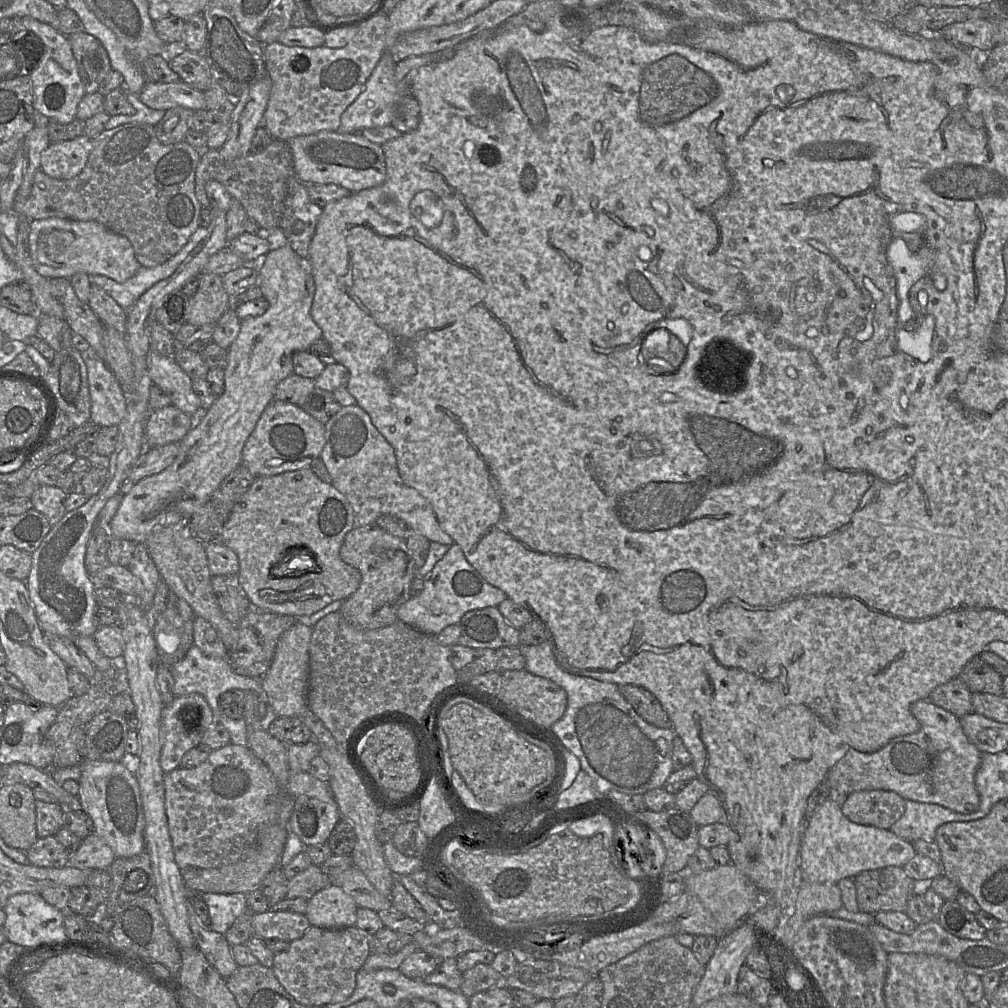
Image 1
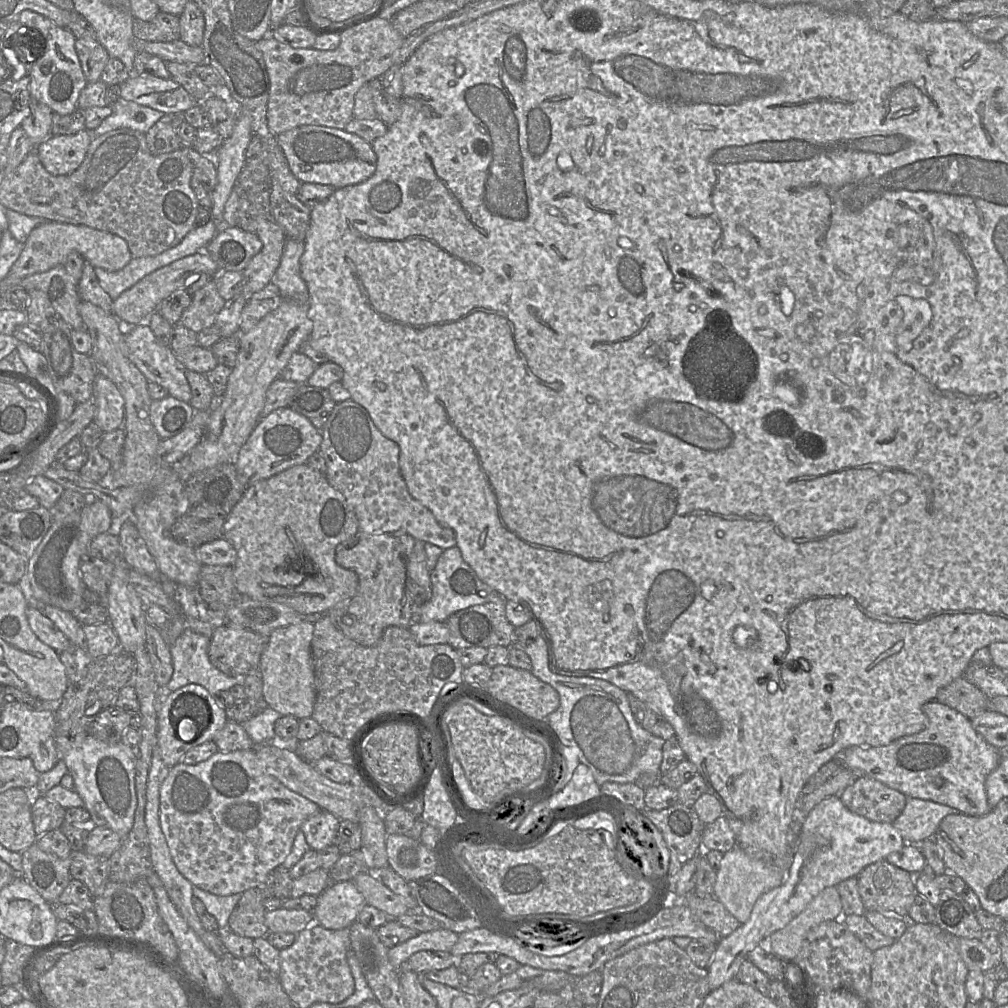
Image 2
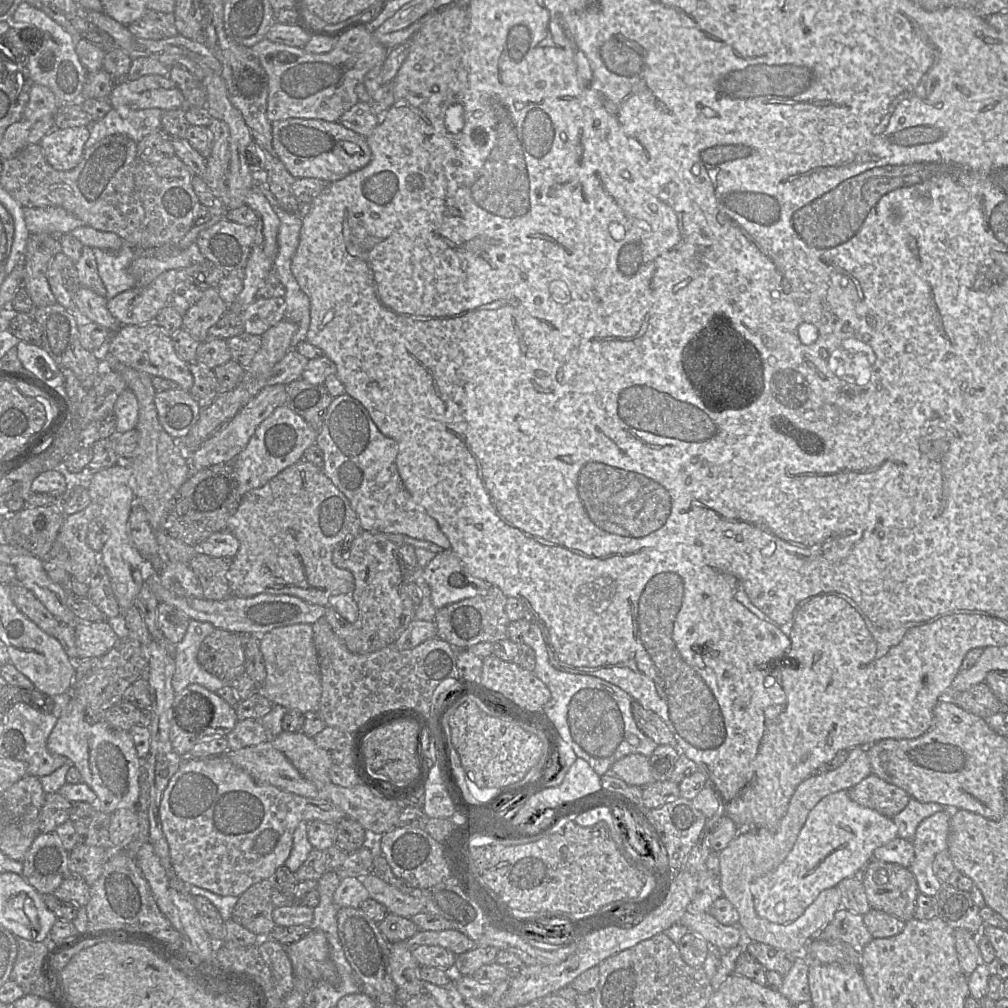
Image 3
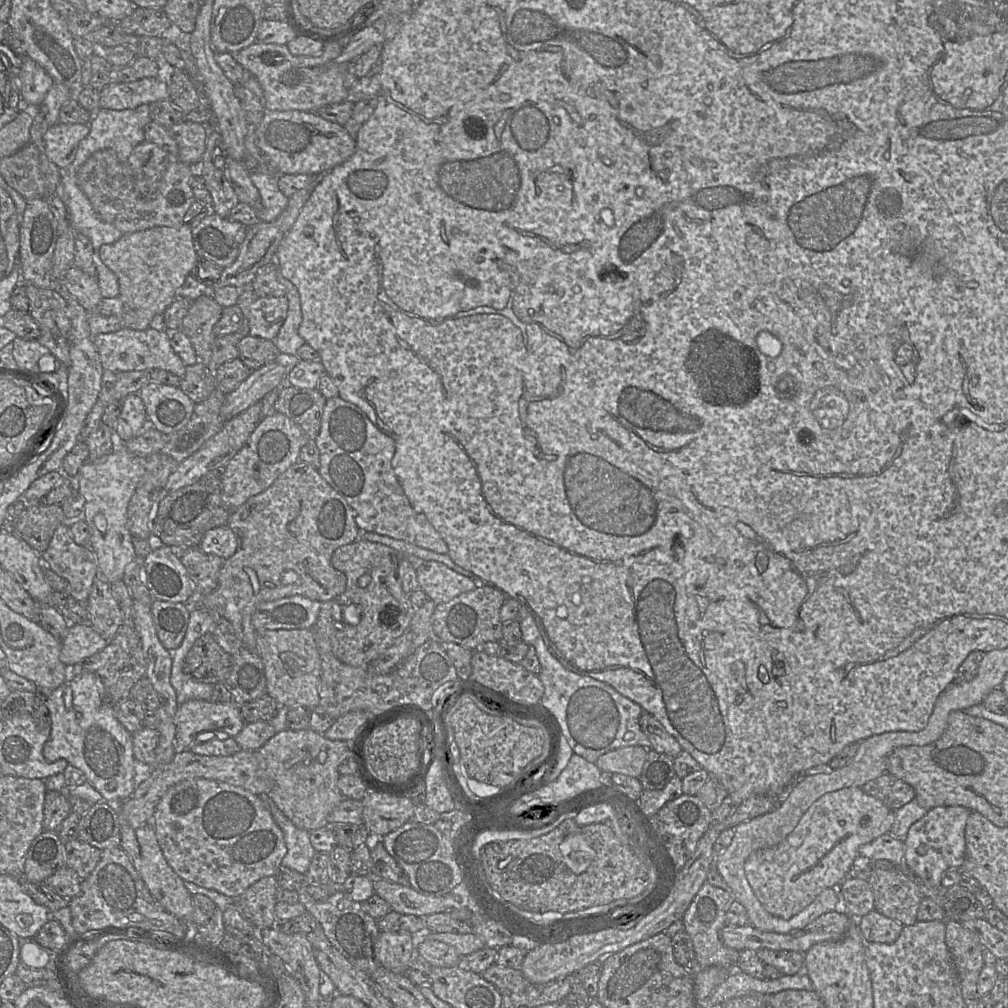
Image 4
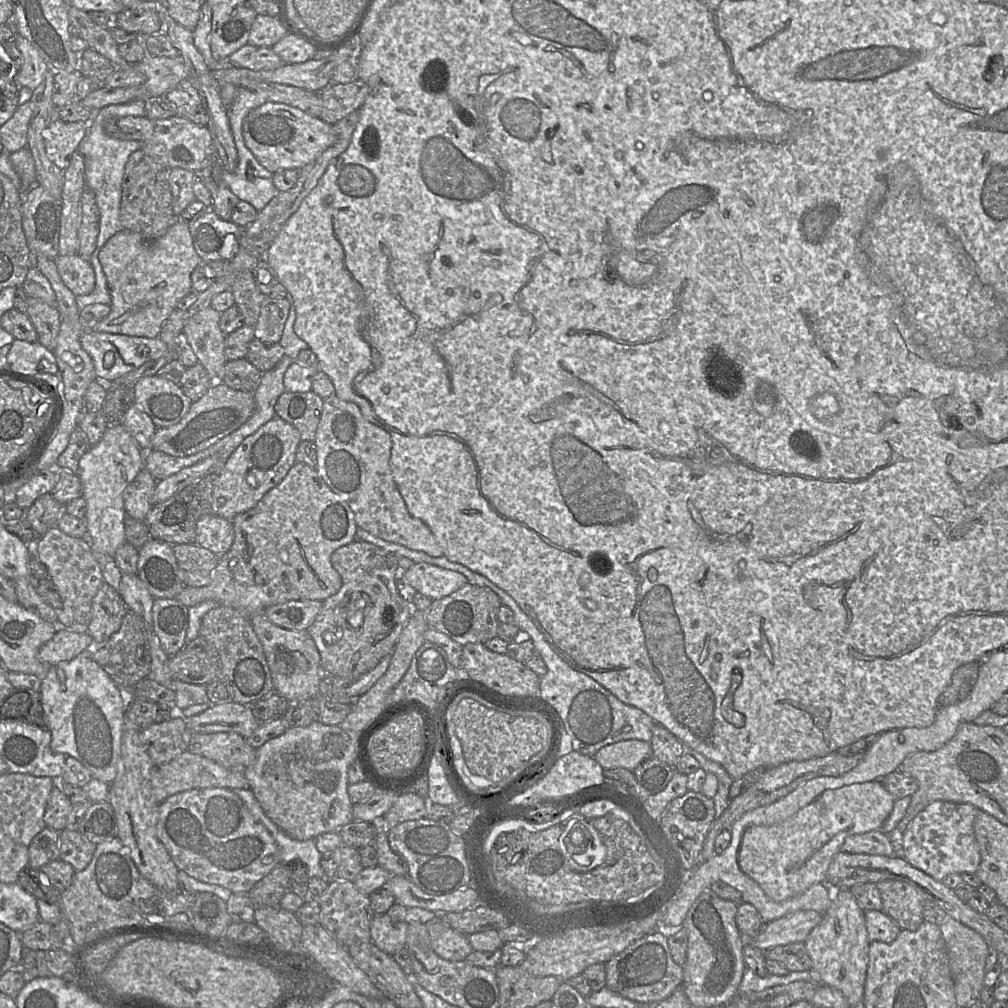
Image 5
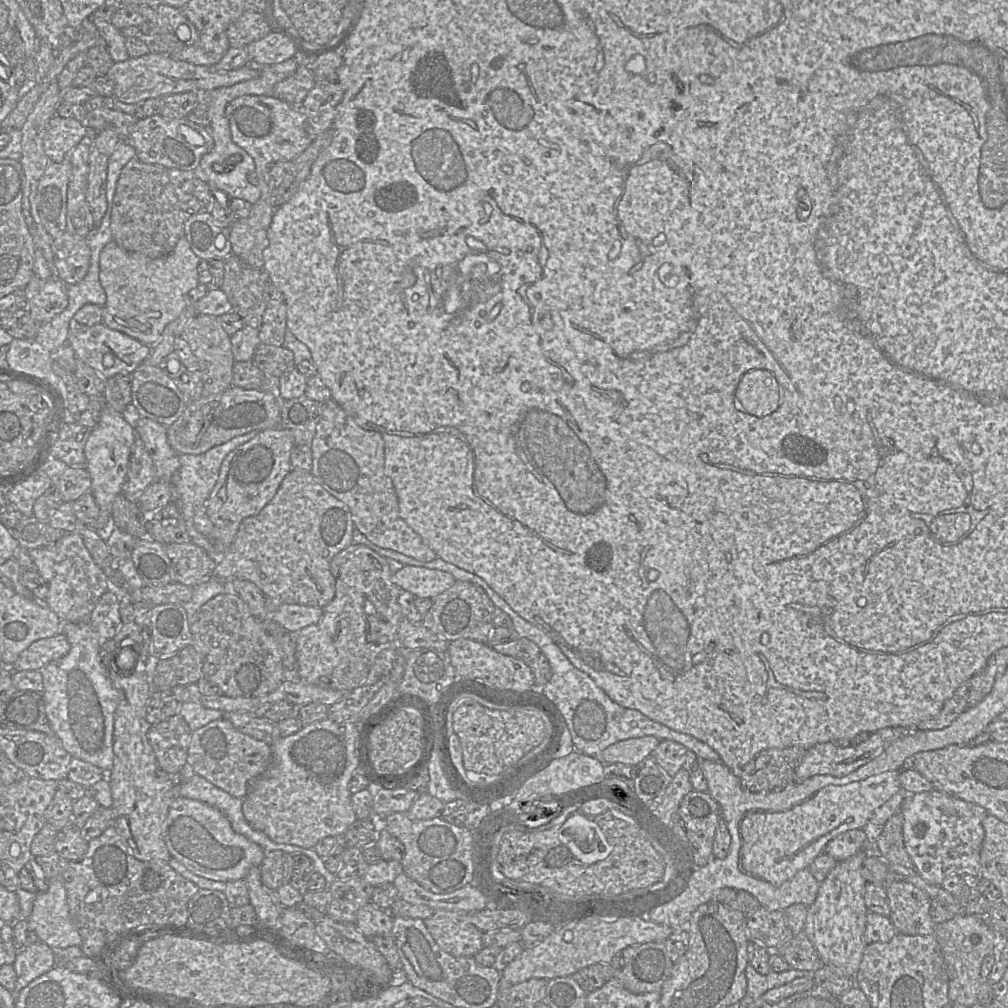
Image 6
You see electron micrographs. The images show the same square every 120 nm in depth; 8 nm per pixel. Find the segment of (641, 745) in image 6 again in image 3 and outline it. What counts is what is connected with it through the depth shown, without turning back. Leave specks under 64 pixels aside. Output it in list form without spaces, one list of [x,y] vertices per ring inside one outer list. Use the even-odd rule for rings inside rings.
[[[638,753],[629,754],[616,761],[611,767],[611,773],[630,785],[644,787],[651,782],[649,758]]]

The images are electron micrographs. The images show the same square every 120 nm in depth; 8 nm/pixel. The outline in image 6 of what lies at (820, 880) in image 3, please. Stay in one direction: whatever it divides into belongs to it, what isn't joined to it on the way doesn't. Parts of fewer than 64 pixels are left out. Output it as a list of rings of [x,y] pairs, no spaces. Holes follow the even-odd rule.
[[[889,770],[844,785],[827,785],[800,804],[784,813],[766,813],[751,810],[751,817],[741,820],[741,870],[779,887],[802,869],[809,868],[814,859],[824,852],[826,844],[837,835],[856,828],[866,828],[874,810],[895,793],[901,791],[900,770]]]

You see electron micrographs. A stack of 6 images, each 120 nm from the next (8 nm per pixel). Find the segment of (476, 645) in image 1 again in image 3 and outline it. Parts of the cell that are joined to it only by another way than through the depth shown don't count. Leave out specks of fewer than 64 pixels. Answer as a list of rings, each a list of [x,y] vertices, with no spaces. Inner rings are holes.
[[[490,586],[484,594],[438,609],[434,620],[437,628],[436,637],[448,642],[457,650],[470,648],[479,642],[496,643],[508,639],[510,620],[505,609],[507,599],[499,587]]]

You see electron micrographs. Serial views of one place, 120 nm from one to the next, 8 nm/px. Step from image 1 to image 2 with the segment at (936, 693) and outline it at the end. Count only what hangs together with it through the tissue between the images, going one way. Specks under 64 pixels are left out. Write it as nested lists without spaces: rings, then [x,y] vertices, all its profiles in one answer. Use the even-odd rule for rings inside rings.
[[[959,677],[949,685],[939,689],[935,700],[971,720],[988,709],[989,699],[965,677]]]

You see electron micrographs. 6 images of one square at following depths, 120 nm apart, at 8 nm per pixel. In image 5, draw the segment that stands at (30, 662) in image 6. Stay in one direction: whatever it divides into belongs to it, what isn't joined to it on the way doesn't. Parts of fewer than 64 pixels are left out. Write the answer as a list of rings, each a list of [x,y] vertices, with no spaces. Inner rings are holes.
[[[59,627],[54,637],[40,647],[37,657],[40,661],[54,666],[70,661],[94,646],[88,633],[76,633]]]

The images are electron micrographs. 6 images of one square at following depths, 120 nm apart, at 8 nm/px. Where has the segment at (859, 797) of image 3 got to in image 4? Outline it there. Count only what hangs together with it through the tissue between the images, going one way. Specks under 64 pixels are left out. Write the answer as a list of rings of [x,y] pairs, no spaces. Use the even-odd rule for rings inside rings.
[[[888,772],[867,782],[861,789],[866,794],[879,799],[892,811],[909,803],[916,795],[912,786]]]

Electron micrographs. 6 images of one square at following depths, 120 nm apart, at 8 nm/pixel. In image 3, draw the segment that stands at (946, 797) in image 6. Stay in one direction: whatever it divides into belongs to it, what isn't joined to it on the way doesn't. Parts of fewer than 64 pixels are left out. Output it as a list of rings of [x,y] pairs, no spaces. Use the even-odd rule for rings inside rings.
[[[945,809],[924,819],[911,840],[914,858],[909,869],[916,879],[919,893],[929,897],[935,897],[943,886],[933,871],[933,861],[938,853],[947,851],[951,811]]]

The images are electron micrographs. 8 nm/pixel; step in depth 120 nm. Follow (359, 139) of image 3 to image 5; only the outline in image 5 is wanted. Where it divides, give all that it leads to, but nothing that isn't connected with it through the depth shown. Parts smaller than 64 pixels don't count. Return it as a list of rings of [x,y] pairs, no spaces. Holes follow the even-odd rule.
[[[266,102],[252,110],[242,126],[246,146],[259,163],[272,173],[284,169],[301,169],[318,158],[336,142],[336,134],[331,124],[314,117],[297,107]]]

